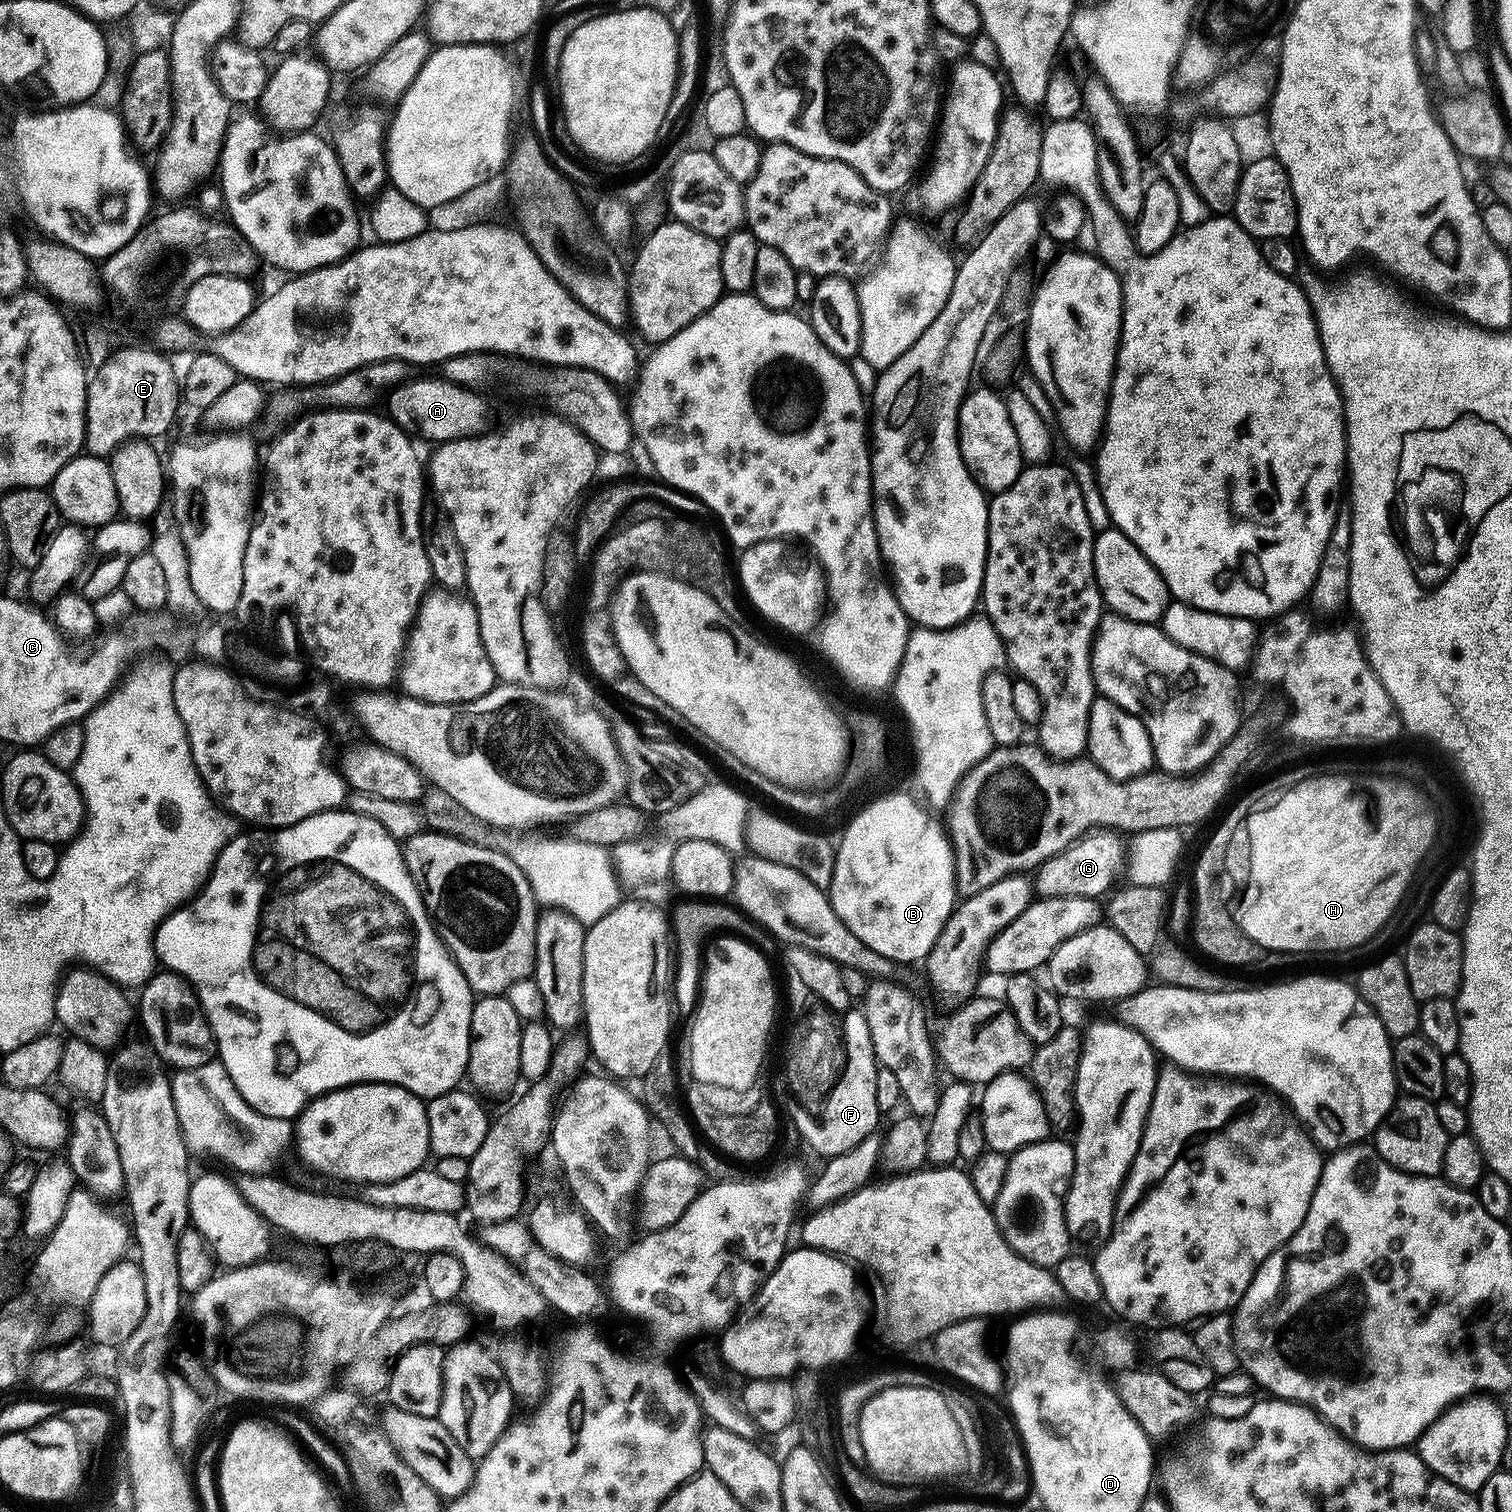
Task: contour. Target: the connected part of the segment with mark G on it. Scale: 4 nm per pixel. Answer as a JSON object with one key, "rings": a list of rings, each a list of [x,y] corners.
{"rings":[[[1093,830],[1088,835],[1081,836],[1075,844],[1071,844],[1069,848],[1064,849],[1056,856],[1051,856],[1049,860],[1040,865],[1034,876],[1035,891],[1041,897],[1103,897],[1117,883],[1117,881],[1115,882],[1116,875],[1119,872],[1121,875],[1122,869],[1125,867],[1126,840],[1124,844],[1123,839],[1125,837],[1116,830]]]}

